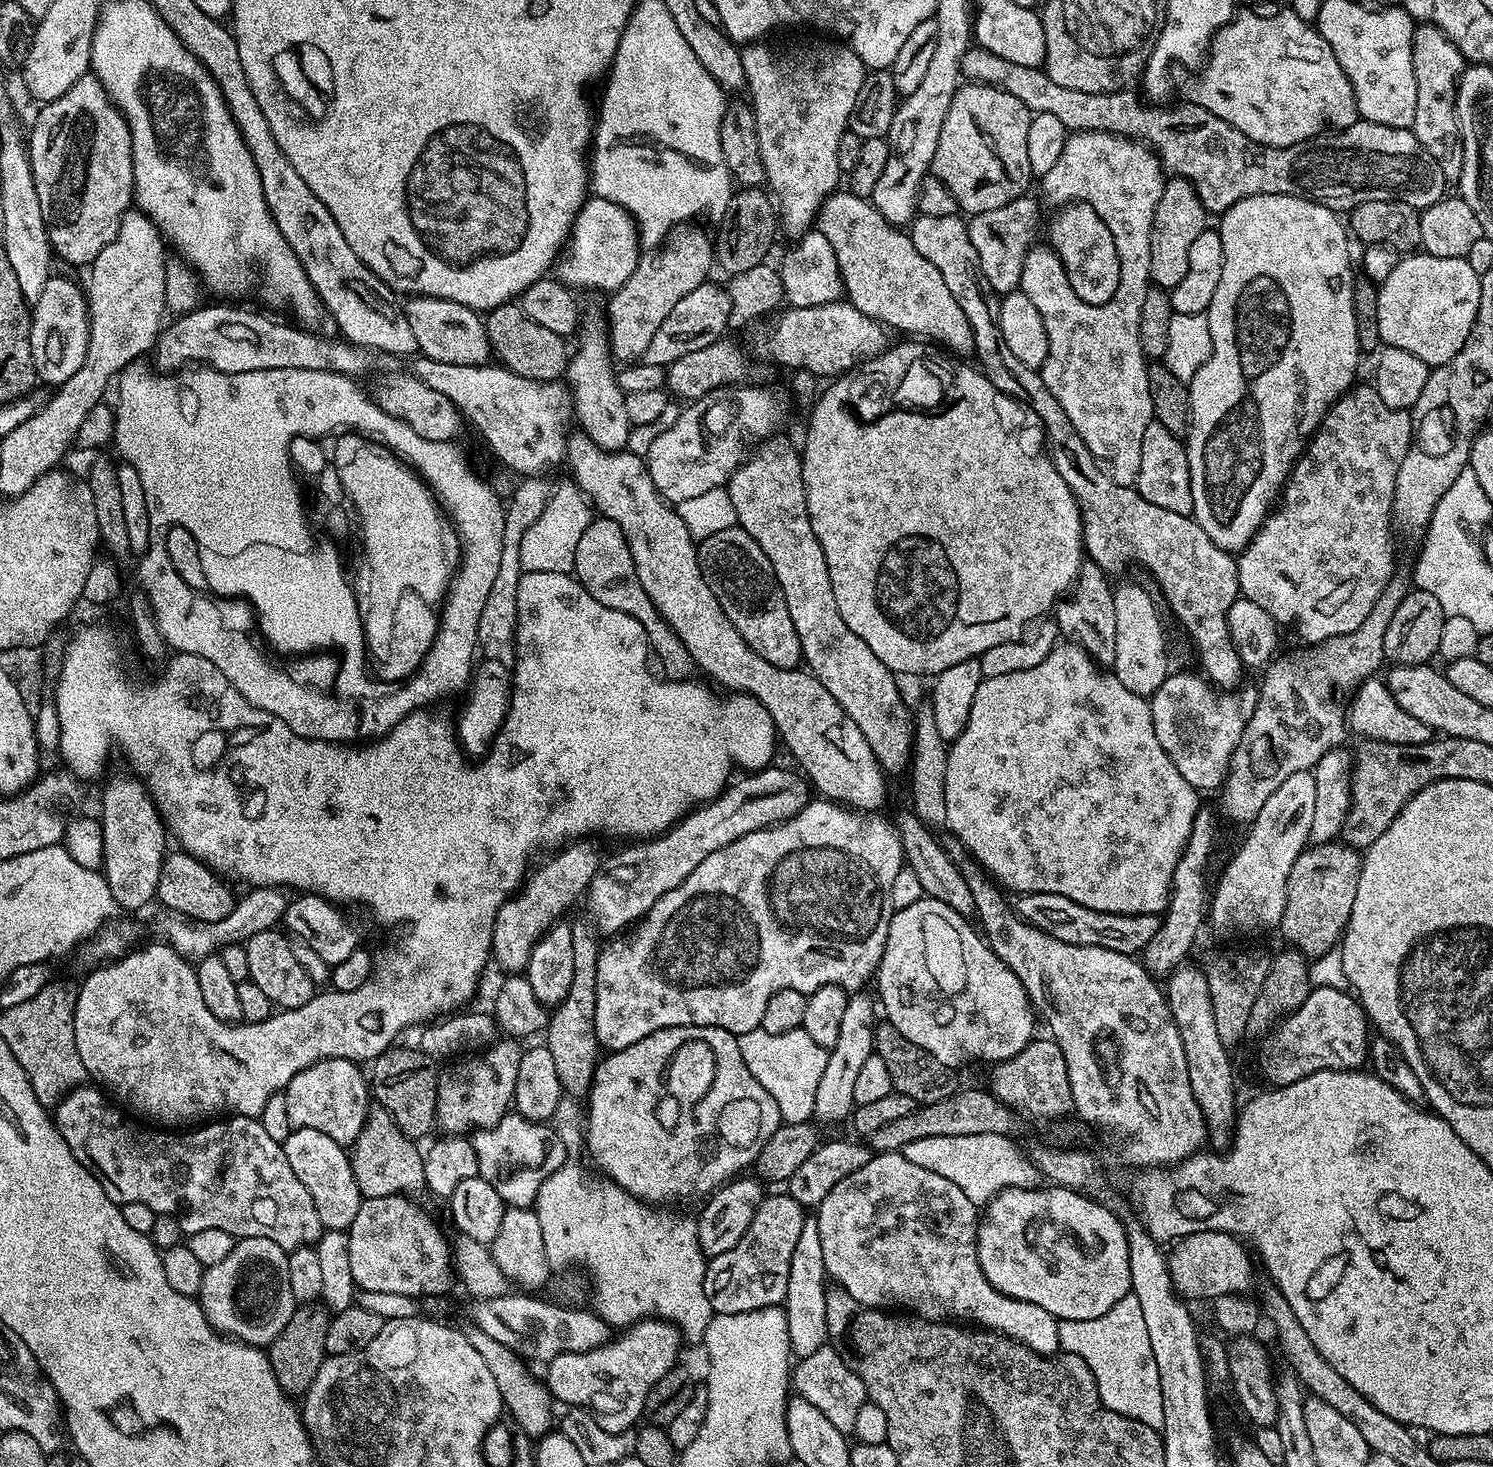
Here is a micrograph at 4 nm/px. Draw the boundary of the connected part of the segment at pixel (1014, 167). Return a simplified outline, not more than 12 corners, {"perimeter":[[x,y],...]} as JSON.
{"perimeter":[[957,88],[930,172],[961,213],[1029,191],[1033,115],[1005,88]]}

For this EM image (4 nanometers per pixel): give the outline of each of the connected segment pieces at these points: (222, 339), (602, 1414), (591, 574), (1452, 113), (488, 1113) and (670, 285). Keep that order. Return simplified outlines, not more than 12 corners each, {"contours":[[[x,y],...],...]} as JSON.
{"contours":[[[218,302],[177,315],[155,367],[326,370],[397,357]],[[640,1320],[547,1361],[546,1387],[626,1432],[677,1367],[676,1325]],[[593,519],[573,575],[590,598],[634,617],[668,681],[697,671],[638,582],[621,527]],[[1438,26],[1412,34],[1411,129],[1459,181],[1456,83],[1466,61]],[[500,1038],[439,1071],[436,1124],[489,1128],[511,1109],[521,1045]],[[679,224],[607,297],[608,343],[636,362],[686,294],[714,244]]]}

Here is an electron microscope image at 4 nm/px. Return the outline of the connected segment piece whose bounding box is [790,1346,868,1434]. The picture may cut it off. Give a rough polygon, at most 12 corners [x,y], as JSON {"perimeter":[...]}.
{"perimeter":[[831,1346],[790,1376],[838,1431],[851,1434],[868,1400],[862,1378]]}

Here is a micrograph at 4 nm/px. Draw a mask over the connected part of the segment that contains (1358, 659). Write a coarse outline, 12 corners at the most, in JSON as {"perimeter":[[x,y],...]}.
{"perimeter":[[1393,578],[1350,634],[1273,659],[1219,789],[1251,825],[1345,743],[1346,701],[1385,663]]}

